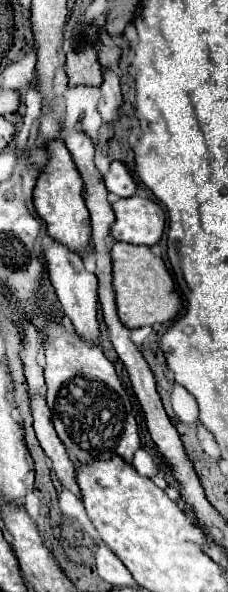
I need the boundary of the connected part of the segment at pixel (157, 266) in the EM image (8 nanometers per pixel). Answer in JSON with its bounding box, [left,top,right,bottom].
[111,242,181,328]

